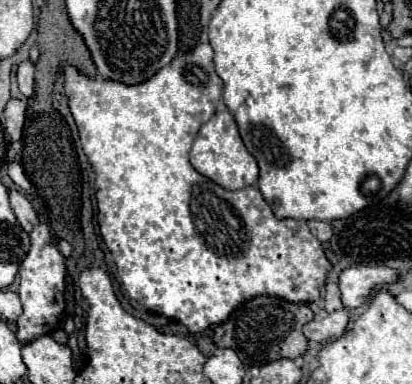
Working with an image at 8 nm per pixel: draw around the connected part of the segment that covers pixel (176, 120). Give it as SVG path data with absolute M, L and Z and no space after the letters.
M197 44L195 50L191 50L187 54L177 54L165 68L161 68L161 72L157 72L157 76L151 76L149 80L145 80L141 84L117 84L115 80L105 80L103 76L97 76L97 78L81 76L81 72L77 72L77 68L73 68L71 64L69 64L69 68L65 68L63 76L65 76L65 94L69 98L69 108L77 122L77 128L79 128L83 150L97 174L95 196L97 196L97 210L99 210L99 214L97 214L99 230L103 234L107 248L111 250L115 264L117 264L119 280L133 300L137 300L141 306L145 306L147 310L151 310L155 314L163 314L167 318L183 322L189 328L189 332L193 332L193 334L199 334L209 326L225 322L237 304L251 300L255 296L261 296L261 294L279 296L289 302L317 302L319 300L319 294L321 294L321 288L325 286L327 272L329 272L331 264L325 258L321 242L309 232L307 224L303 220L299 222L295 218L283 218L283 220L275 218L269 204L263 200L261 192L255 186L241 188L241 190L225 190L219 184L211 182L209 178L201 176L189 164L189 150L193 146L193 140L197 138L201 124L205 124L215 114L215 108L223 94L223 80L217 76L215 68L213 68L213 50L209 44Z

